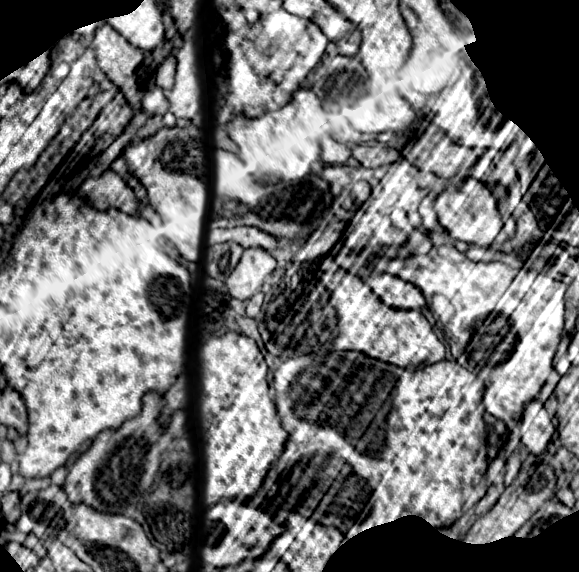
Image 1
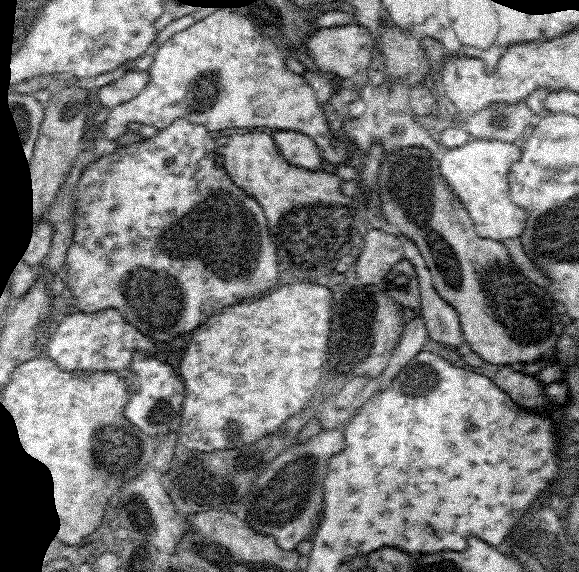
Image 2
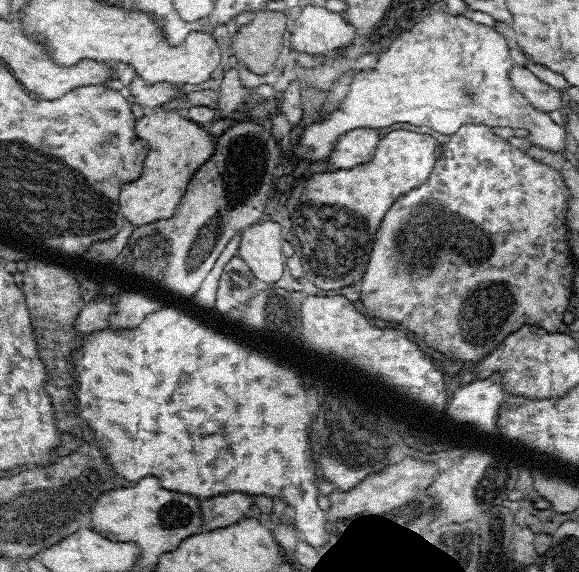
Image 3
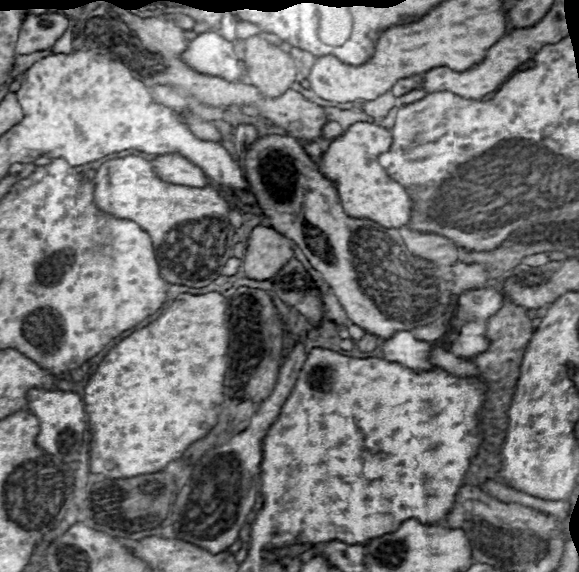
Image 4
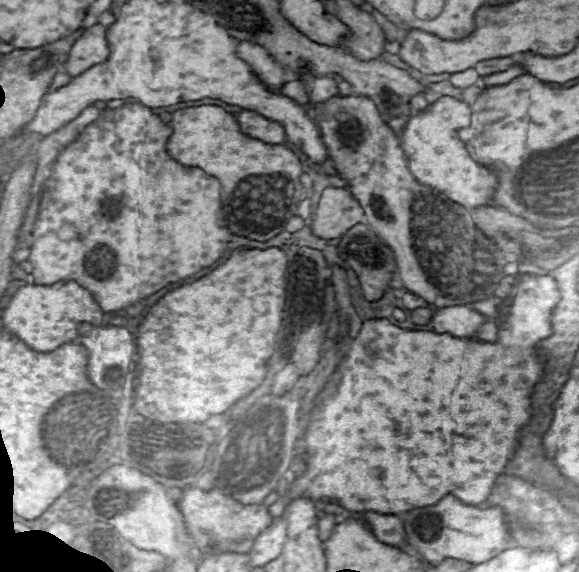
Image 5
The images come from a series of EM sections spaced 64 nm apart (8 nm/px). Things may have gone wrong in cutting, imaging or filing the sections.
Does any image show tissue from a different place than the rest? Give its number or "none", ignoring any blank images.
none

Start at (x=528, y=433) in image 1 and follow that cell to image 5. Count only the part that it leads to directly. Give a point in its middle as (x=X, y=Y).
(x=92, y=49)

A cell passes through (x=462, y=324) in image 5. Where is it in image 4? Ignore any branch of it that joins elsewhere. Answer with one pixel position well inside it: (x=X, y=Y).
(x=403, y=347)

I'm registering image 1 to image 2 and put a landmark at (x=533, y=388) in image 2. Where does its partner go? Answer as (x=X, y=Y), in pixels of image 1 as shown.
(x=115, y=182)

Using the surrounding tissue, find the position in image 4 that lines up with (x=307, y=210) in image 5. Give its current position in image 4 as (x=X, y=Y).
(x=242, y=250)

